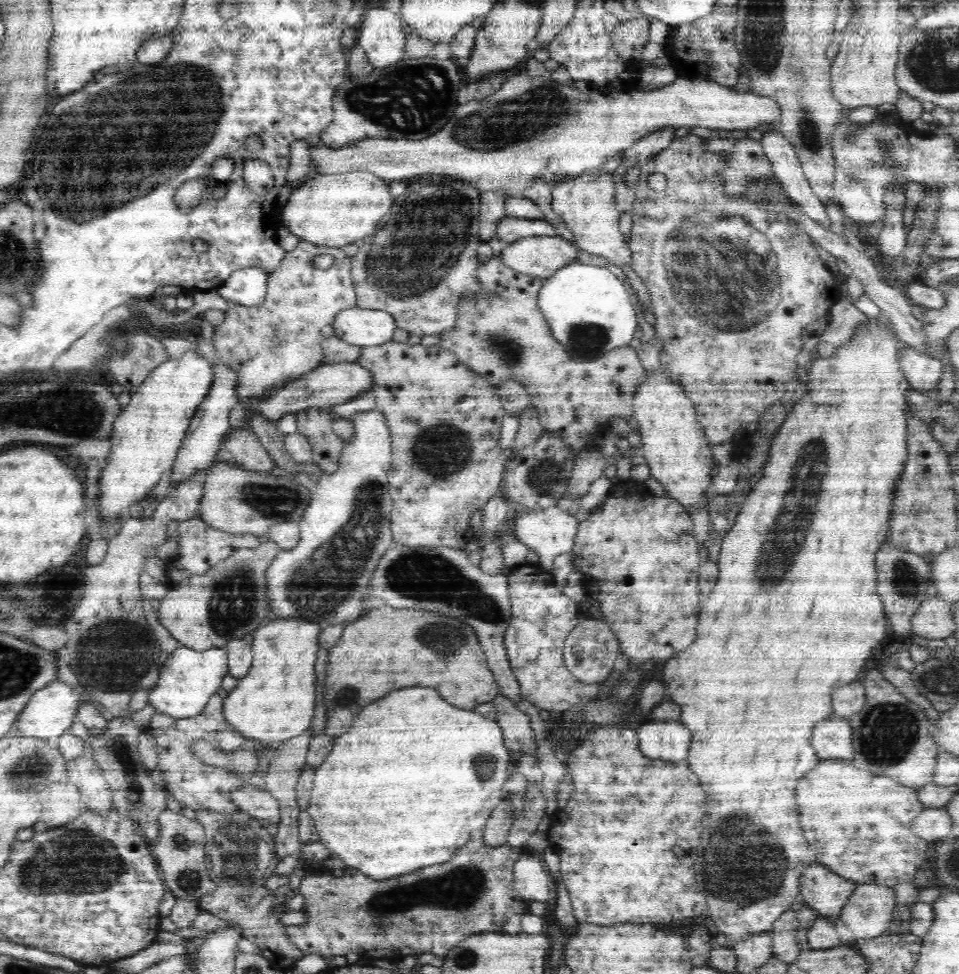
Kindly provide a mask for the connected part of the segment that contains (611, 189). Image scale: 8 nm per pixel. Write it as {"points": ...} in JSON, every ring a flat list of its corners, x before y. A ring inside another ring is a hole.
{"points":[[599,168,587,171,582,176,566,178,554,184,551,207,571,230,580,250,603,256,610,264,620,268,624,265,631,266,633,260,629,244,624,241,624,235,618,228,620,213,616,210,614,198,616,176,612,172,605,172]]}

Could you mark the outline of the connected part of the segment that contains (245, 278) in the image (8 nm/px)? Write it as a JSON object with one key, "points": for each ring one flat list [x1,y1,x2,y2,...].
{"points":[[246,267,236,270,217,290,225,301,238,305,256,306,264,302,269,274,260,267]]}

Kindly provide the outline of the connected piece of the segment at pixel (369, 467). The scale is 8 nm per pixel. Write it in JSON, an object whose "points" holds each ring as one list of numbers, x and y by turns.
{"points":[[374,409,360,412,352,418,355,432,350,442,346,442,340,458,340,468,334,474,323,474,311,487,311,499,299,522,300,541,292,549,282,550,276,560,266,570,267,595,270,611,276,610,276,618,315,622,322,628,336,626,342,622,351,623,363,612,363,596,377,564,382,556,393,547,391,522,393,500,388,490,388,470,392,464,392,435,386,425,384,413]]}

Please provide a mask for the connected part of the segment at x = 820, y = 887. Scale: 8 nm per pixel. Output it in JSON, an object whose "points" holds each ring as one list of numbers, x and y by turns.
{"points":[[818,863,807,866,802,872,799,892,804,896,806,906,816,910,826,920,836,923,857,887,856,883]]}

